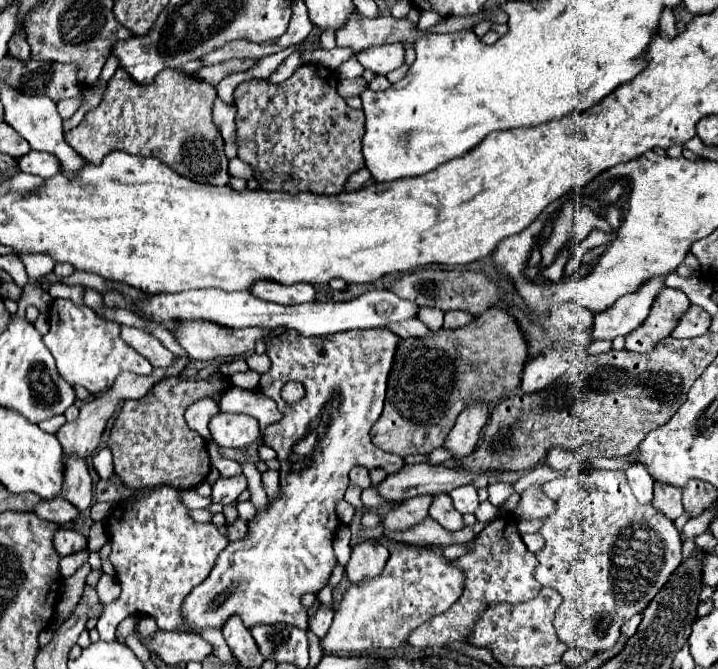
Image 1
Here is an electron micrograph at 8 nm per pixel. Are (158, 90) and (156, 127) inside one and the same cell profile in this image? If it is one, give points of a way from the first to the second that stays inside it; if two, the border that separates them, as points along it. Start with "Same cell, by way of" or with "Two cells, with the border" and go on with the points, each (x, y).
Same cell, by way of (163, 110)

